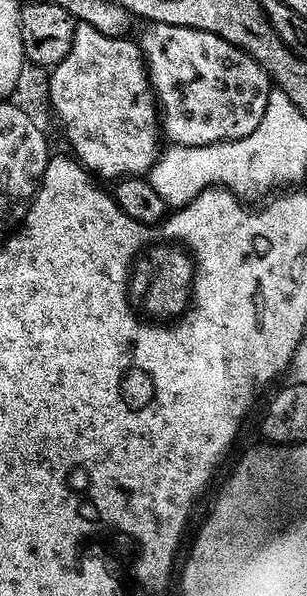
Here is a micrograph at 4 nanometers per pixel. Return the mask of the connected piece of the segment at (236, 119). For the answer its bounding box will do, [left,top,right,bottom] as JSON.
[137,22,273,146]

